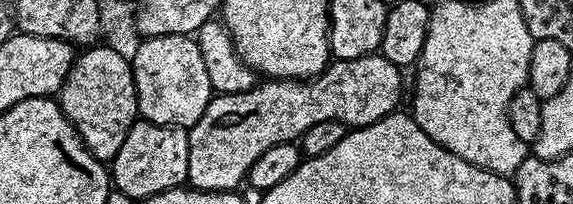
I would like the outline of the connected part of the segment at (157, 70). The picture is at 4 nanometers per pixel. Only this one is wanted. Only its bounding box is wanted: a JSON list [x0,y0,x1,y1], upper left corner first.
[130,33,214,127]

